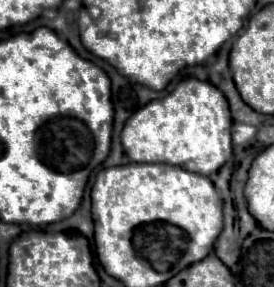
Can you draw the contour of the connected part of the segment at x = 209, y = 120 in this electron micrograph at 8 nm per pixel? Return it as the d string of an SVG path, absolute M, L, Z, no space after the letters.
M188 77L172 93L138 109L122 129L122 147L134 163L168 163L210 175L232 157L232 115L224 93L208 81Z

